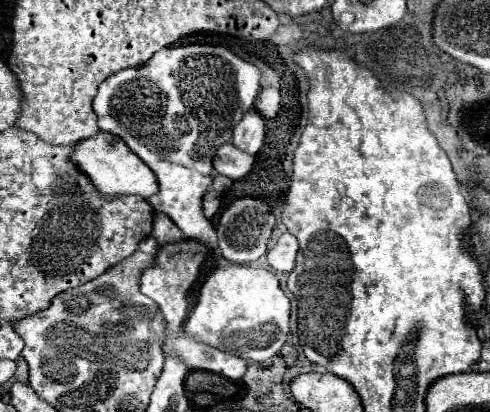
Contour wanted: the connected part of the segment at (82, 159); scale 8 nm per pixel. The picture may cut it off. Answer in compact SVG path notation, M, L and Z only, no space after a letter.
M98 130L92 134L92 138L84 138L74 144L74 150L70 154L70 162L92 180L92 184L98 188L100 194L108 198L120 198L120 196L142 196L148 198L158 192L158 182L152 174L152 170L136 156L128 146L122 142L122 138L116 138L114 134Z

